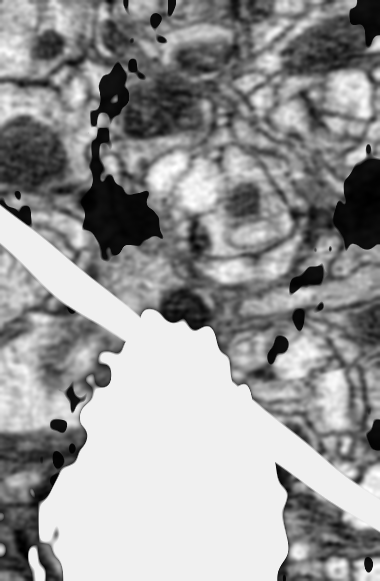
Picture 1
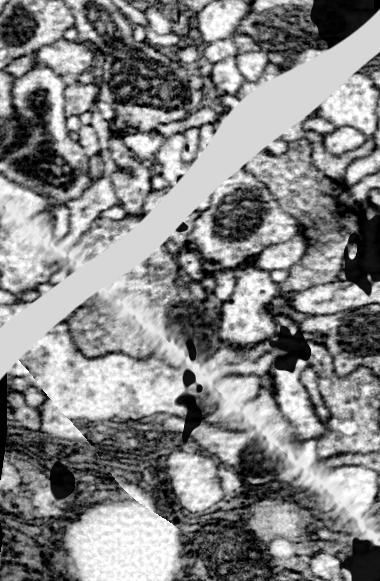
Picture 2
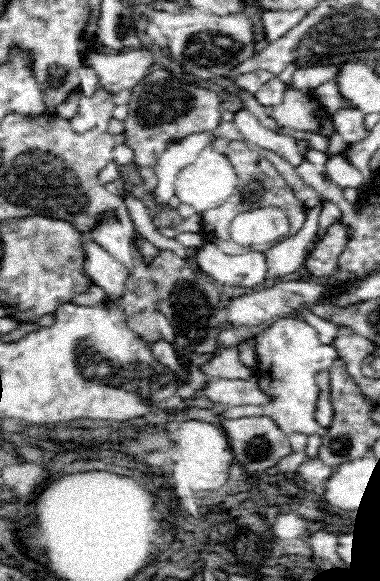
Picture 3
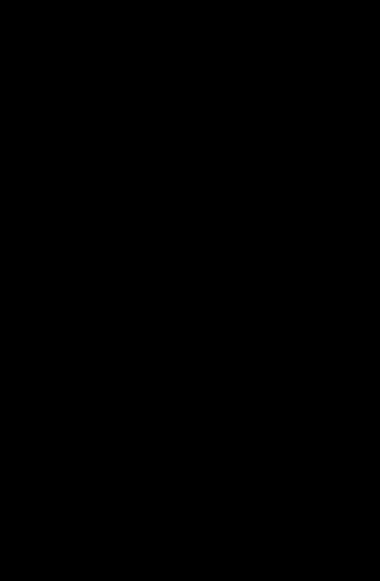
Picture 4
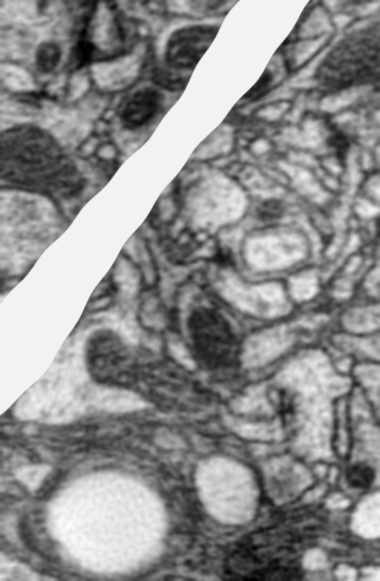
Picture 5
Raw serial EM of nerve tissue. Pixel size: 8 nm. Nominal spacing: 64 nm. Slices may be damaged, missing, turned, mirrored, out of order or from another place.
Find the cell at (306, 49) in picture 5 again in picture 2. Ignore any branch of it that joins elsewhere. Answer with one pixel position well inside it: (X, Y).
(217, 21)

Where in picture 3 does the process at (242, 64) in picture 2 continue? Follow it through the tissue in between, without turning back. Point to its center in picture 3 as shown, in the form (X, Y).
(305, 79)

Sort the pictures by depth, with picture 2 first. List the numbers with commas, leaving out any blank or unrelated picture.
2, 1, 3, 5

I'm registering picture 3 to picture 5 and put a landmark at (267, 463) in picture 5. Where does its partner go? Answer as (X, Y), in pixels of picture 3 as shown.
(239, 427)

